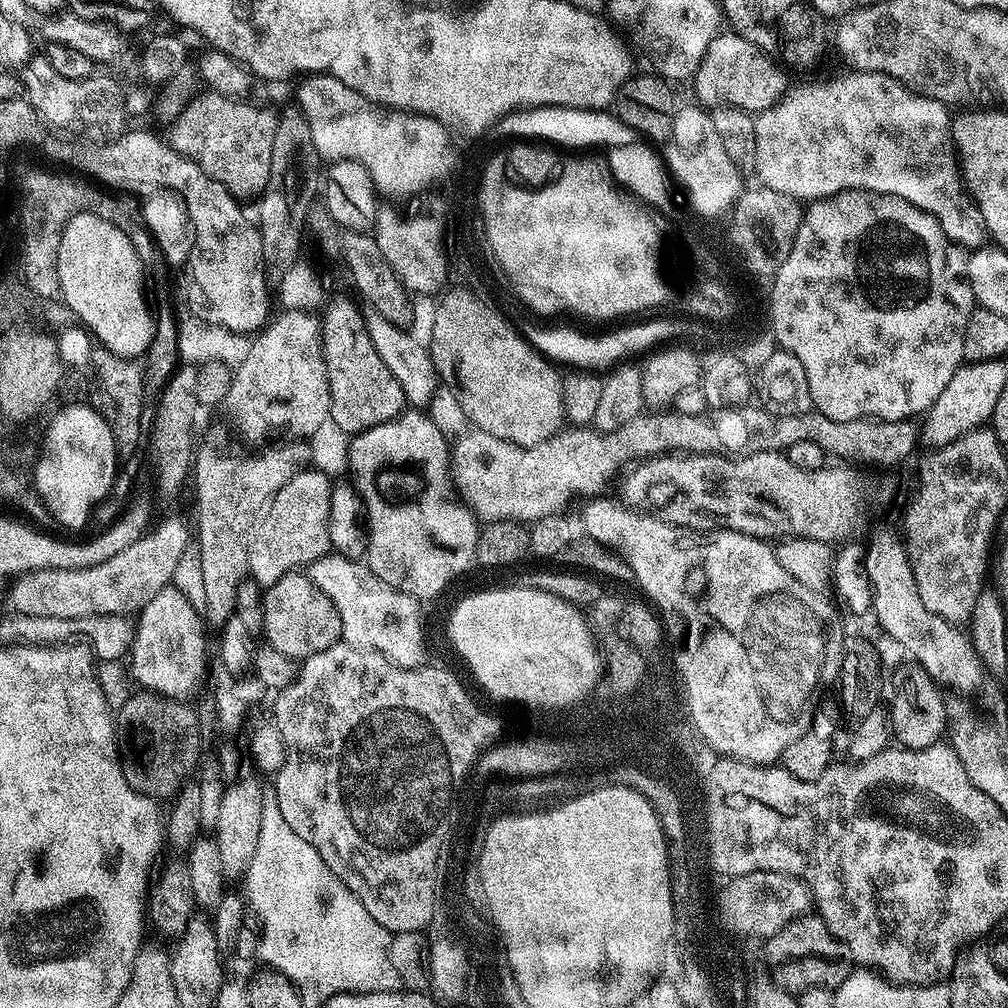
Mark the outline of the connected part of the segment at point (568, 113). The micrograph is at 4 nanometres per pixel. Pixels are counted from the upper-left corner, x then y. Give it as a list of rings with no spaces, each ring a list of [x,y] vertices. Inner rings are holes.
[[[536,107],[520,109],[504,116],[490,129],[491,135],[498,138],[516,136],[512,138],[536,139],[567,148],[570,150],[584,150],[586,146],[612,147],[614,145],[628,145],[638,138],[638,133],[622,122],[619,117],[608,110],[572,107]]]

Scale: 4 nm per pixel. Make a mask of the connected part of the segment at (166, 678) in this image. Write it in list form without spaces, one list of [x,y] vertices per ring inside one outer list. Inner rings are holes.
[[[169,586],[158,590],[158,594],[154,594],[154,598],[150,598],[150,602],[146,602],[146,606],[141,608],[138,613],[138,619],[134,624],[134,635],[130,649],[130,657],[132,656],[130,671],[133,681],[141,689],[155,692],[158,696],[187,697],[193,680],[196,680],[200,674],[201,663],[210,660],[207,653],[208,640],[204,637],[206,621],[203,615],[196,612],[194,606],[186,600],[186,595],[182,594],[181,590]]]

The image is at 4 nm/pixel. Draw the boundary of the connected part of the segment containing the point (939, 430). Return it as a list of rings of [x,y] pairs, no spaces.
[[[1003,359],[981,360],[979,362],[968,362],[961,366],[950,378],[946,390],[938,394],[934,406],[930,406],[928,411],[923,413],[922,421],[918,428],[918,440],[921,445],[925,444],[925,449],[944,448],[947,444],[954,443],[959,436],[967,434],[964,428],[973,431],[980,428],[976,420],[982,426],[987,425],[992,419],[994,406],[992,400],[998,402],[998,394],[1002,394],[1002,386],[1006,383],[1004,376]]]

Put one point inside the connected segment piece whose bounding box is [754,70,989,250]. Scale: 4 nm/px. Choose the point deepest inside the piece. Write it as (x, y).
(867, 128)

